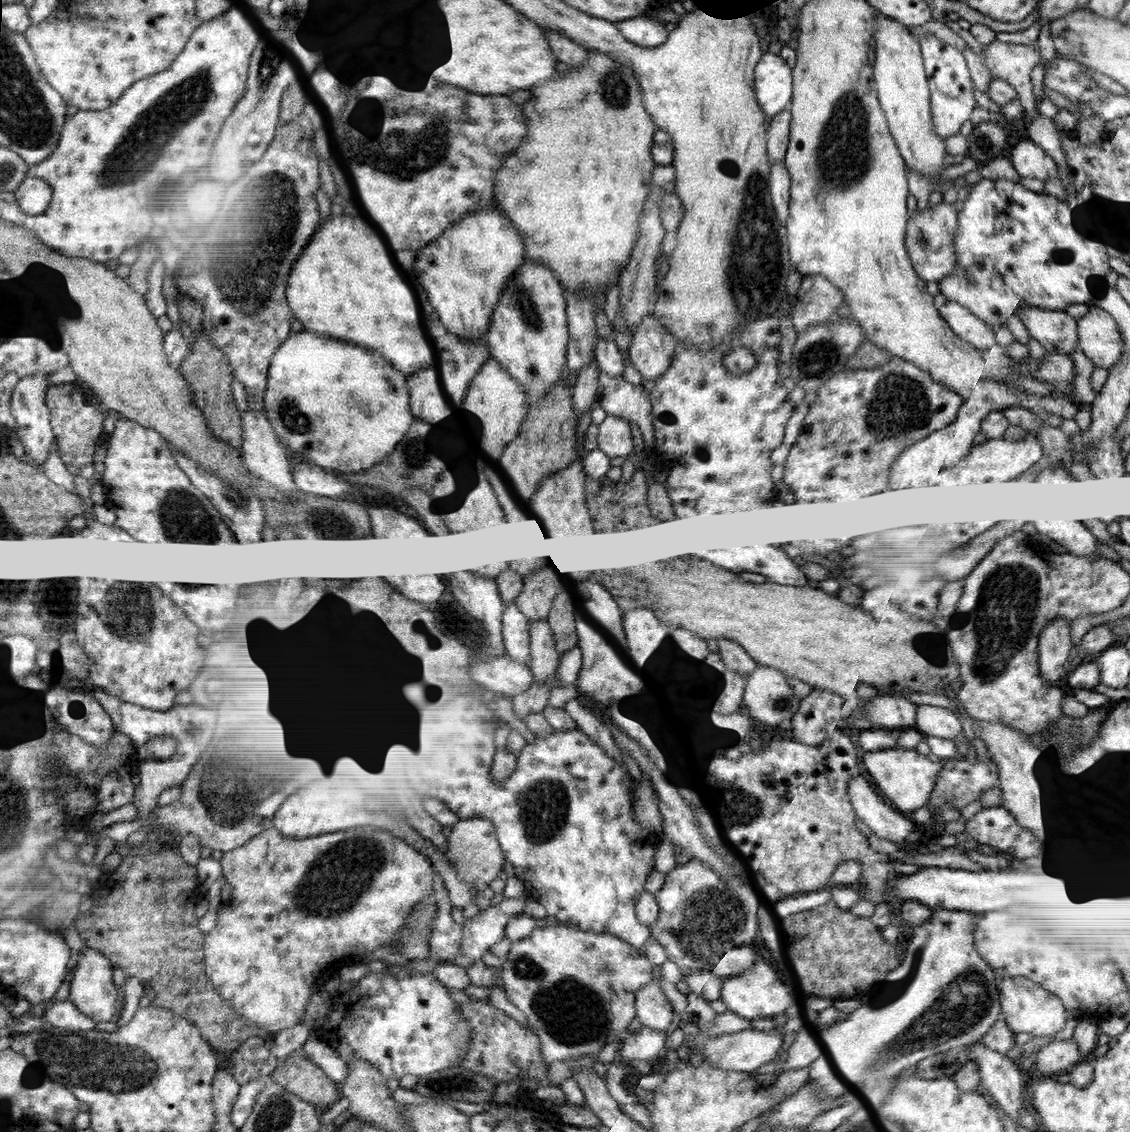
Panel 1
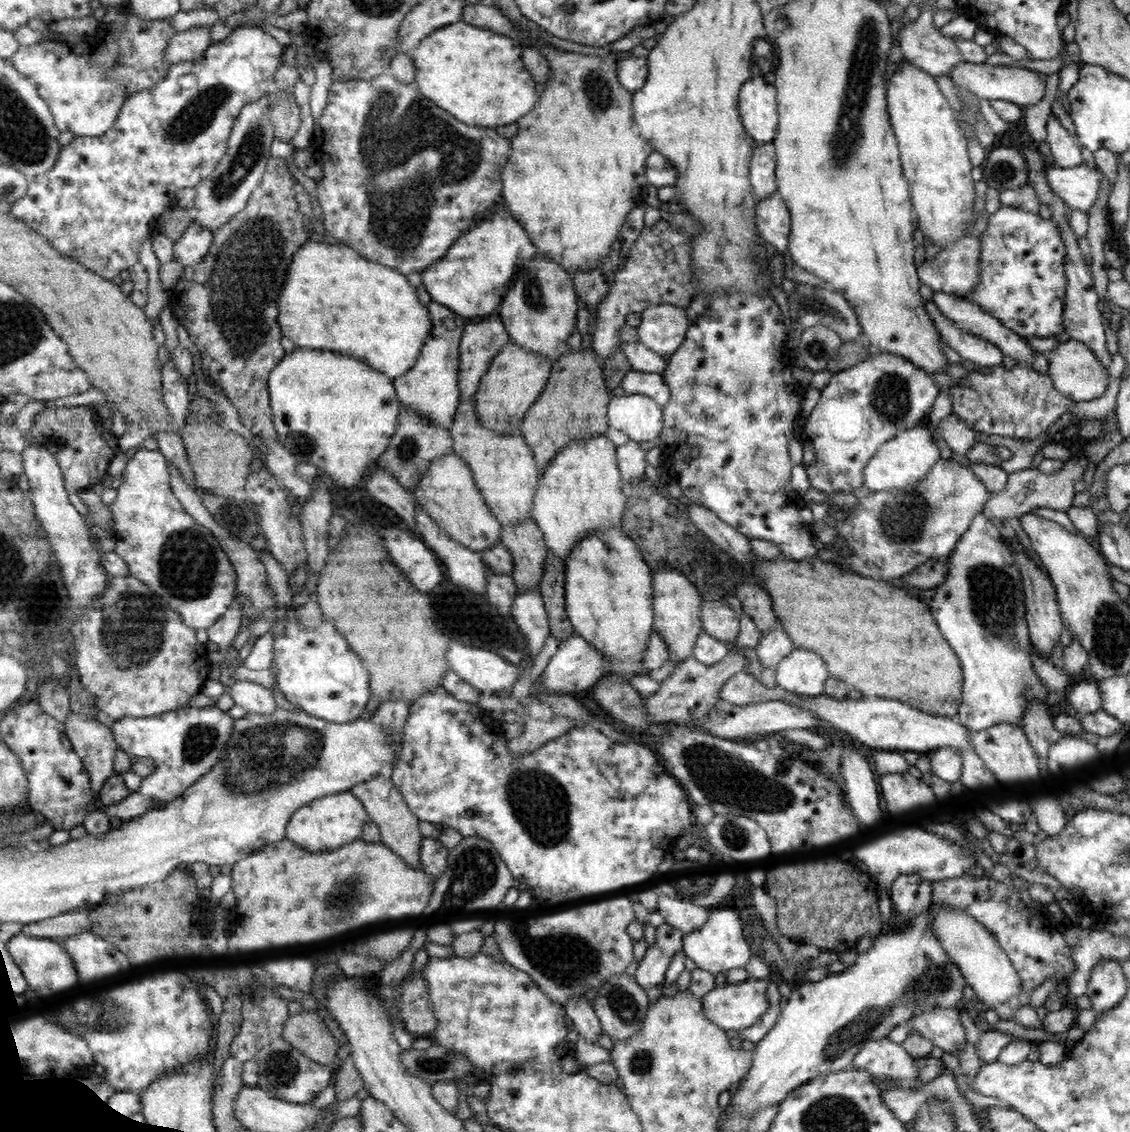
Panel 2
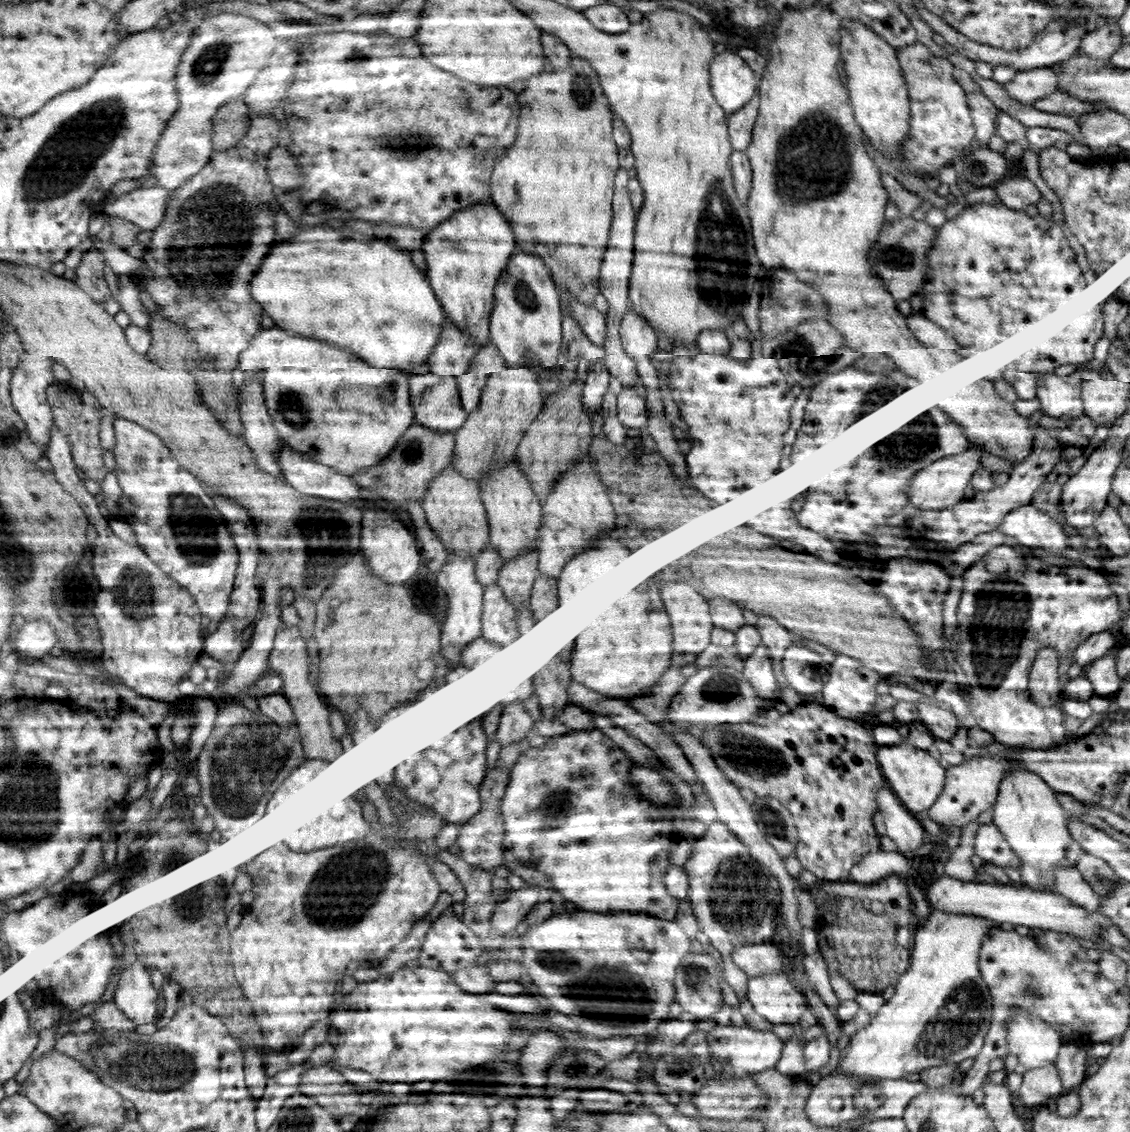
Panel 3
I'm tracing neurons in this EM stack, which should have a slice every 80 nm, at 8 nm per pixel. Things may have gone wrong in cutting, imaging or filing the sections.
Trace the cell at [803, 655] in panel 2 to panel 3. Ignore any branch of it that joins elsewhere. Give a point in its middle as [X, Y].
[805, 669]

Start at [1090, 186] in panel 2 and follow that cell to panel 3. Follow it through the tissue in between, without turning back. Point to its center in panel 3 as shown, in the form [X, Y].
[1015, 194]

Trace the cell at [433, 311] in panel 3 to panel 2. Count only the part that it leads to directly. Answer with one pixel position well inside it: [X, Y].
[336, 300]

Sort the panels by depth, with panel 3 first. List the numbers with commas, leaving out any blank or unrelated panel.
3, 1, 2

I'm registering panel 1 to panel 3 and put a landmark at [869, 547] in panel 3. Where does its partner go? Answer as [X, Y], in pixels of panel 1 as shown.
[846, 570]

